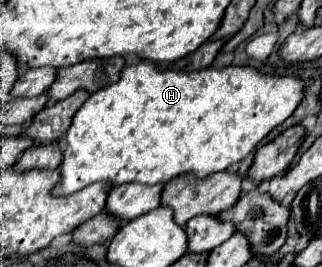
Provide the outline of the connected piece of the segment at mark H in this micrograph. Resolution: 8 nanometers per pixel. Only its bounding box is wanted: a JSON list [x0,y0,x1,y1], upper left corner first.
[52,62,304,196]

